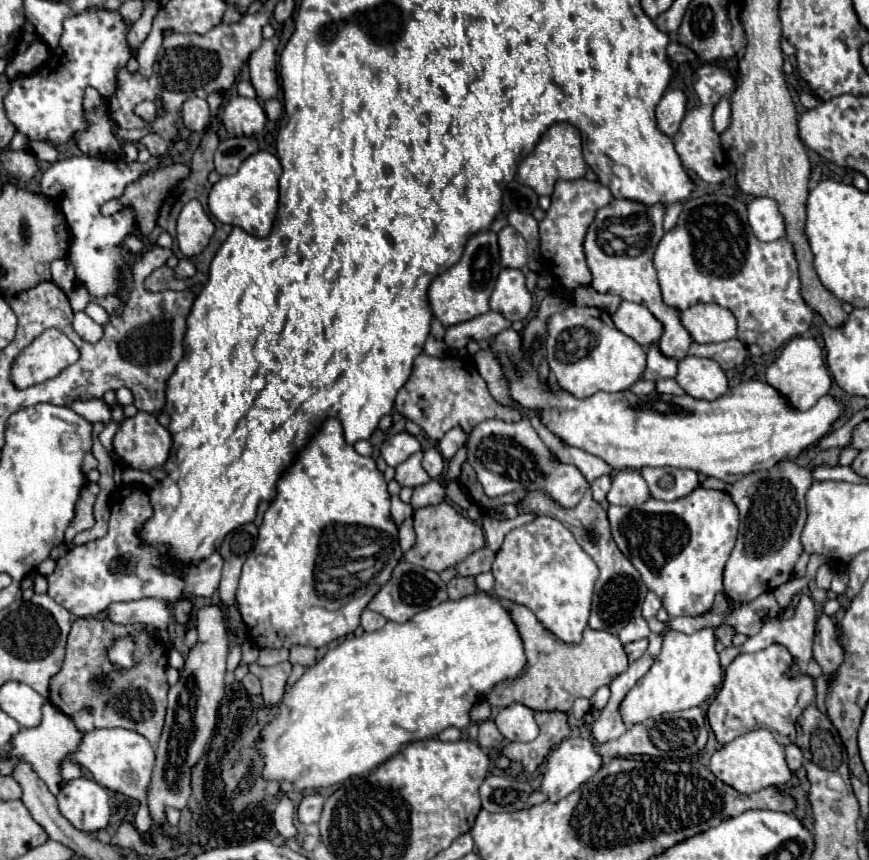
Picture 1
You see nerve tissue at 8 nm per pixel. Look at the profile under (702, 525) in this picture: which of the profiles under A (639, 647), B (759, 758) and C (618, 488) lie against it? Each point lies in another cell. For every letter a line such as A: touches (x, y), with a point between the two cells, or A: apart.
A: apart
B: apart
C: touches (630, 505)

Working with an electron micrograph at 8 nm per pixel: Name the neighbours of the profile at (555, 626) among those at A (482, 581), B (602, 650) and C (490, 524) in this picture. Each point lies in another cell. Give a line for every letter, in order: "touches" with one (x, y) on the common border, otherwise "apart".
A: touches (494, 580)
B: touches (546, 627)
C: touches (513, 529)

